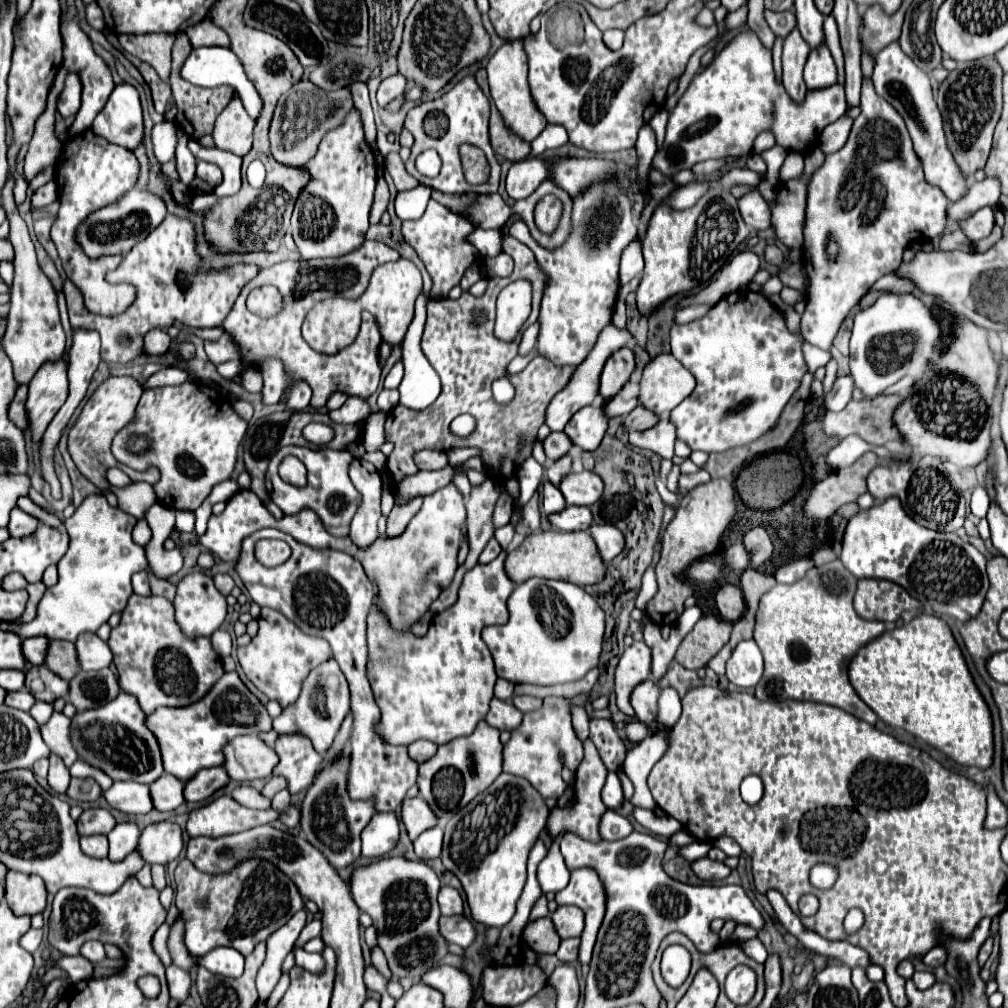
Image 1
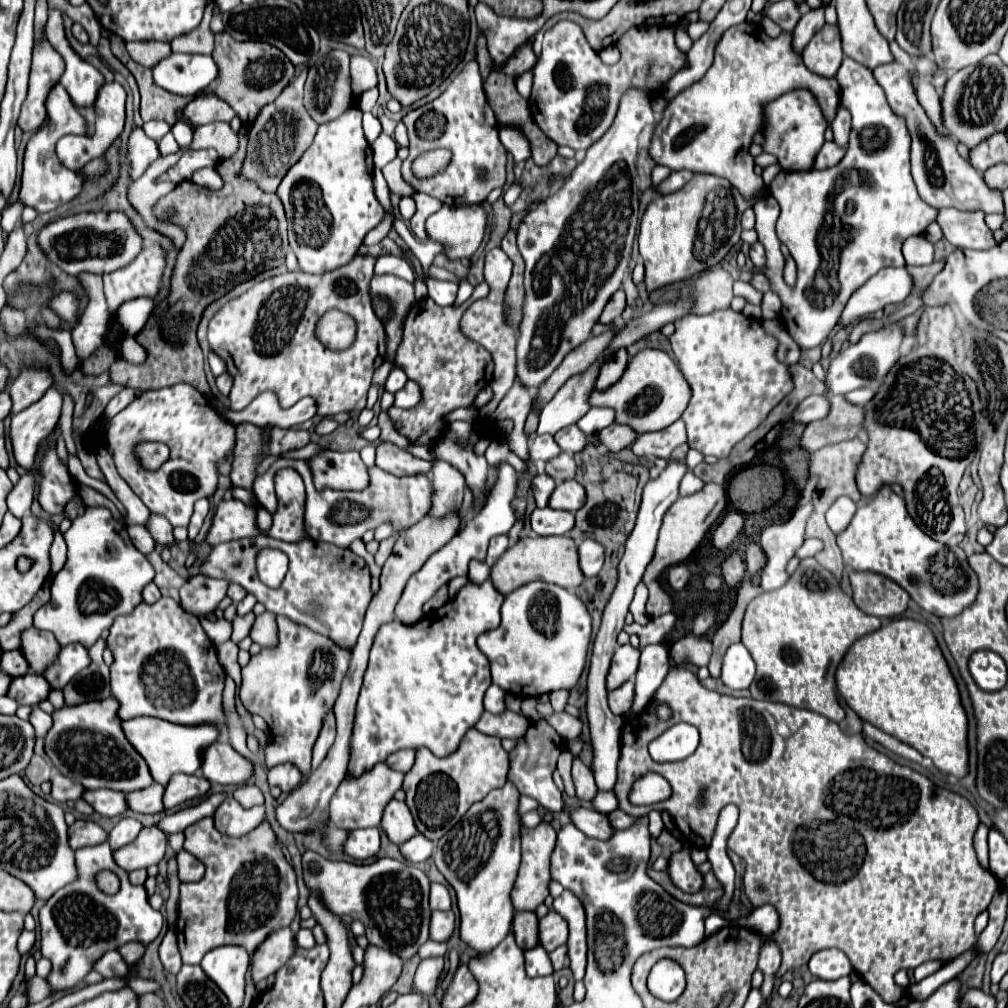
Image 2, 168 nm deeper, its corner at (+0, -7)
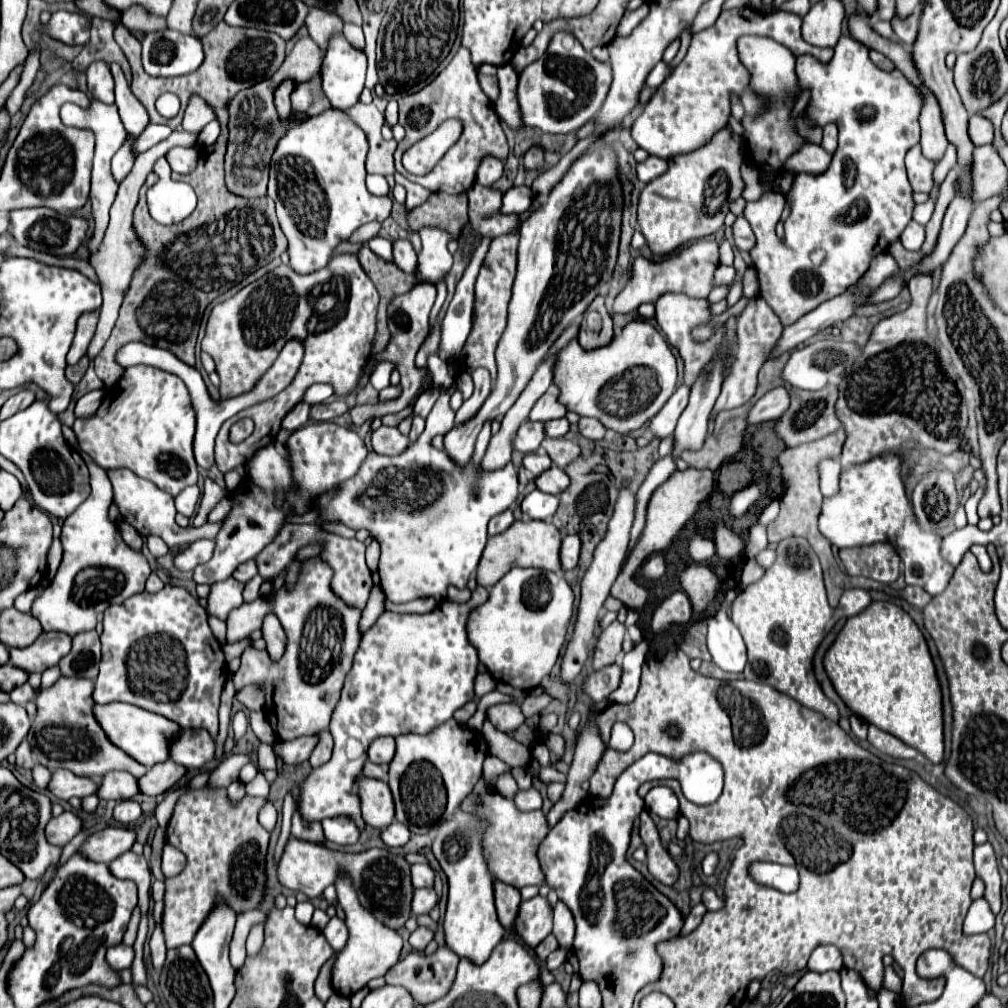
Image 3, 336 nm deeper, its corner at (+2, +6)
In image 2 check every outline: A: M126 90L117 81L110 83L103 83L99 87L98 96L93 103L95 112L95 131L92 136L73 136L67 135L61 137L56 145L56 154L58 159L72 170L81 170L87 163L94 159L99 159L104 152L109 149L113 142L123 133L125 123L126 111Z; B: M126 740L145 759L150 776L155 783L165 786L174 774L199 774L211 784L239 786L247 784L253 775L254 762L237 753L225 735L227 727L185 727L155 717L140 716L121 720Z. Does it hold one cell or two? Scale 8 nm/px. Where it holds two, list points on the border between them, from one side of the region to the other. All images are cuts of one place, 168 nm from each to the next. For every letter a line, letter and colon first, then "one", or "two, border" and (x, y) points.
A: one
B: two, border (222, 738), (212, 742), (200, 755), (200, 762), (198, 764), (200, 772)

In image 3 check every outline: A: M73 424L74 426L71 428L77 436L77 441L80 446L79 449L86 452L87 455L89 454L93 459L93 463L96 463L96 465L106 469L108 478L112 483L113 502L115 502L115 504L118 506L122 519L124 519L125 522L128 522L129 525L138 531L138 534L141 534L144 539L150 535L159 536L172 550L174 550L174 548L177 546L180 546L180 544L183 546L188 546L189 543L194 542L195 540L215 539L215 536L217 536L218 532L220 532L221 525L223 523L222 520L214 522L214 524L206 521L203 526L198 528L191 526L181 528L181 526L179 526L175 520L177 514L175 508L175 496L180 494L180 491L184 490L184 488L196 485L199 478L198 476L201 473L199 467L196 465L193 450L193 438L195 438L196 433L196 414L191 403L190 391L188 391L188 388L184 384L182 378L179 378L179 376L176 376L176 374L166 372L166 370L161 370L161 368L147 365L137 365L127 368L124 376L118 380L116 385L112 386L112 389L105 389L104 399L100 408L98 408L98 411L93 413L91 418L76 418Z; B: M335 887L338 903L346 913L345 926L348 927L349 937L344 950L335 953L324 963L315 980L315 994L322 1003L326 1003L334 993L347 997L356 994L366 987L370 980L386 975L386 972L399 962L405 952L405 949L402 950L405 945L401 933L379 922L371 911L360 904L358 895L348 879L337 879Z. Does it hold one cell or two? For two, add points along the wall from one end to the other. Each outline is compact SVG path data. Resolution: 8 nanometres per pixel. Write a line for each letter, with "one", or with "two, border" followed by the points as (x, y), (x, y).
A: two, border (107, 471), (113, 467), (127, 467), (139, 477), (148, 479), (174, 497)
B: two, border (335, 955), (331, 970), (331, 986), (335, 992)

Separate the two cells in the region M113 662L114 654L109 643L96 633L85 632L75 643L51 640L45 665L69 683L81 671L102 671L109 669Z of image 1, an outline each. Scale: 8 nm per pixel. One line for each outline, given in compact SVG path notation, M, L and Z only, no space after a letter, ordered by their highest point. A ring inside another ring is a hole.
M85 632L78 636L75 648L81 671L102 671L109 669L114 662L109 643L101 640L96 633Z
M51 640L47 648L45 665L68 683L72 681L81 672L75 643Z

